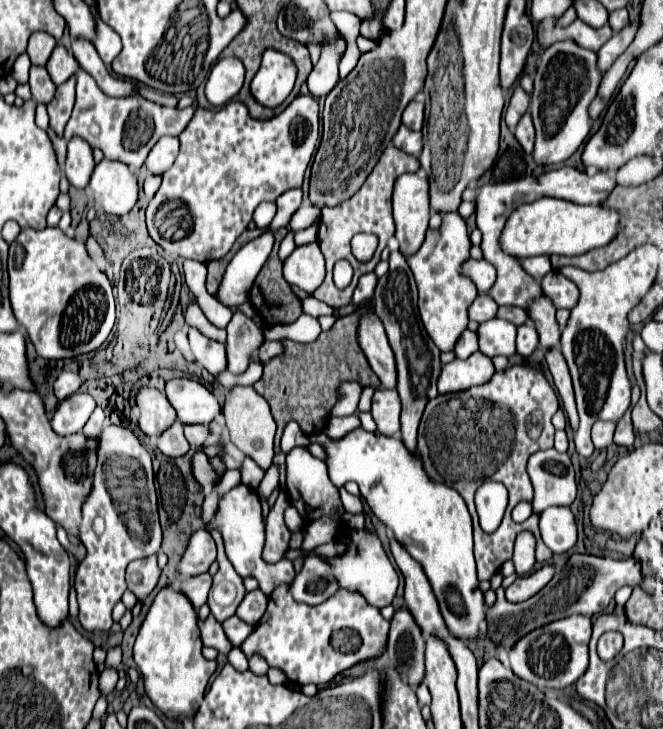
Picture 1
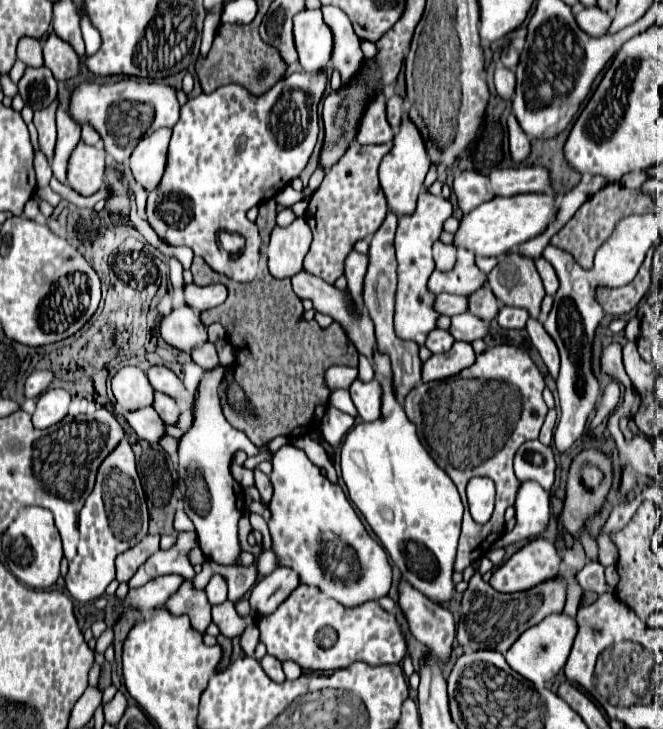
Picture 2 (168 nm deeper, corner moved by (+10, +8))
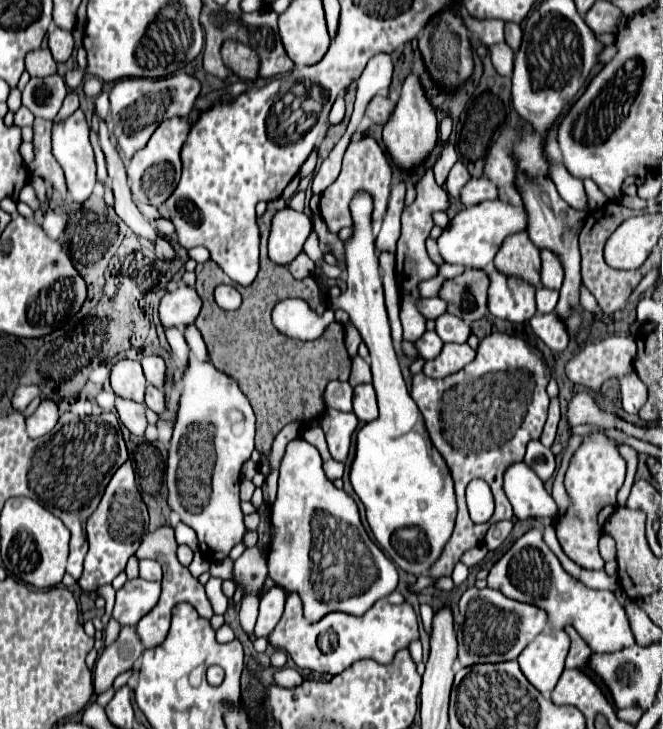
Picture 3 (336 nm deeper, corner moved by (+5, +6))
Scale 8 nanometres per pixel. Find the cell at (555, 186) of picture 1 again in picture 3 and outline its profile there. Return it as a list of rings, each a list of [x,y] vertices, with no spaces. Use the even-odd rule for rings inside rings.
[[[477,178],[465,184],[463,192],[461,192],[461,202],[465,206],[475,206],[479,202],[485,200],[495,200],[499,198],[499,190],[495,188],[495,184],[489,178]]]

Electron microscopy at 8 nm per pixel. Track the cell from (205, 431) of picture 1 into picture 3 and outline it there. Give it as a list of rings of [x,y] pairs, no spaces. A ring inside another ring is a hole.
[[[147,384],[145,404],[147,404],[153,412],[157,412],[157,414],[165,412],[165,410],[167,410],[167,406],[165,406],[165,392],[163,392],[163,390],[157,390],[157,388],[151,386],[151,384]]]

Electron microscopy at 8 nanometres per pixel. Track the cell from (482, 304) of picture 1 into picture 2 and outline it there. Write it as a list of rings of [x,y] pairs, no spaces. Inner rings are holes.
[[[454,294],[436,296],[434,310],[438,314],[446,314],[446,316],[462,314],[462,312],[466,312],[466,296],[454,296]]]

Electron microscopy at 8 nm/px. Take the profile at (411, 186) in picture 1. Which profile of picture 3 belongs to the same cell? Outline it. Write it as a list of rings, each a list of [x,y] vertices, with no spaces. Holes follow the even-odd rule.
[[[411,74],[403,82],[401,98],[393,110],[391,120],[383,128],[383,142],[385,142],[391,166],[395,166],[403,174],[403,178],[409,178],[417,168],[427,164],[427,160],[437,144],[437,138],[439,138],[439,122],[435,118],[435,110],[427,102],[423,88],[419,84],[419,78],[415,74]]]

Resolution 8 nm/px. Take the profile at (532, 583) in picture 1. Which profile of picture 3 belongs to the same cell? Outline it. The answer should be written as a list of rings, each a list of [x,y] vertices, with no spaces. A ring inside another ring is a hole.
[[[531,528],[527,534],[523,534],[503,554],[503,558],[491,568],[487,586],[501,590],[507,598],[531,602],[543,608],[549,614],[549,626],[553,628],[565,628],[567,624],[573,624],[593,652],[615,652],[635,642],[625,608],[617,602],[615,594],[607,590],[591,590],[569,576],[557,556],[545,544],[543,532],[537,528]]]

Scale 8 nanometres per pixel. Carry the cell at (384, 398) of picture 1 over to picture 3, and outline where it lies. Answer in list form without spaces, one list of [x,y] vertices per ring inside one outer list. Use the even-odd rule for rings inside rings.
[[[359,384],[355,386],[353,394],[353,412],[361,422],[371,422],[377,418],[379,408],[377,408],[377,398],[373,384]]]

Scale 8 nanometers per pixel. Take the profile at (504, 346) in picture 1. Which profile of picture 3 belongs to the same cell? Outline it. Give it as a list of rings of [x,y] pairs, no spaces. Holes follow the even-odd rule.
[[[443,314],[437,318],[437,334],[443,338],[443,342],[465,344],[471,336],[471,324],[455,318],[453,314]]]

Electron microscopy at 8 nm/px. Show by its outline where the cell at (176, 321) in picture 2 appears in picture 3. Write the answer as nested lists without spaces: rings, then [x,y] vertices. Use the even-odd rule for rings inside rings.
[[[179,286],[173,292],[167,292],[159,306],[159,318],[163,328],[181,328],[195,324],[201,310],[201,298],[195,288]]]

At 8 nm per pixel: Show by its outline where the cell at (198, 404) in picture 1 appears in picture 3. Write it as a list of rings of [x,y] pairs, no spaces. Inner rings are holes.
[[[147,356],[147,358],[141,360],[141,366],[143,366],[147,382],[153,384],[153,386],[157,386],[157,388],[163,388],[165,374],[167,374],[167,366],[165,366],[163,358],[159,358],[159,356]]]

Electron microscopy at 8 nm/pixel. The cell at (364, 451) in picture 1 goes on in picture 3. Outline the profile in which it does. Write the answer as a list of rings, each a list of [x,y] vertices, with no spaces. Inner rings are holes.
[[[361,192],[353,198],[351,216],[355,222],[355,232],[345,246],[347,290],[339,298],[329,300],[331,310],[341,308],[349,314],[369,348],[373,386],[379,402],[379,418],[367,422],[357,432],[357,448],[349,470],[349,480],[365,506],[367,522],[381,550],[407,574],[423,576],[429,574],[431,566],[439,560],[453,534],[457,500],[449,468],[443,462],[443,456],[431,444],[423,416],[409,396],[399,368],[399,358],[393,348],[389,318],[383,302],[379,262],[375,254],[371,210],[373,206],[367,194]]]

